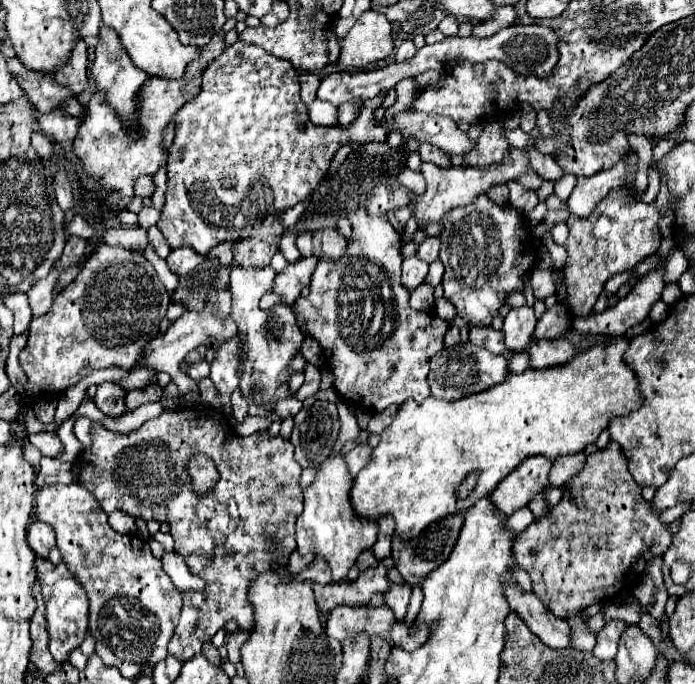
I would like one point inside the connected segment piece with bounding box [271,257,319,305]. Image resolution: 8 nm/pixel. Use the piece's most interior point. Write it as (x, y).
(288, 285)

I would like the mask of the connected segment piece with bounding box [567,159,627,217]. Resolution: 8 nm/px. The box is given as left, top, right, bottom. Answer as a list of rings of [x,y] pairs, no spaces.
[[[623,159],[617,165],[613,165],[611,169],[605,169],[603,173],[597,173],[591,177],[579,177],[571,197],[567,199],[569,213],[573,213],[577,217],[589,217],[589,213],[595,209],[595,205],[611,189],[619,189],[625,183],[625,175],[623,175],[625,169],[627,169],[627,161]]]

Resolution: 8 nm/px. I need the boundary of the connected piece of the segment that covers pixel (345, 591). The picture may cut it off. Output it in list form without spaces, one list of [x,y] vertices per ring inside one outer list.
[[[379,561],[377,567],[369,567],[359,573],[359,577],[351,583],[329,583],[329,585],[313,585],[317,605],[321,613],[329,613],[335,605],[359,605],[369,603],[375,593],[387,593],[391,581],[387,577],[387,567]]]

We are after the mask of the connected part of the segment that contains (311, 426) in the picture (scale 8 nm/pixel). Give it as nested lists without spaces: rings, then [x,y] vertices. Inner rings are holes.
[[[315,399],[311,405],[305,405],[295,417],[295,427],[291,435],[291,443],[295,447],[295,459],[301,467],[319,467],[331,453],[333,443],[337,441],[339,435],[339,415],[337,415],[337,405],[331,401],[319,401]]]

